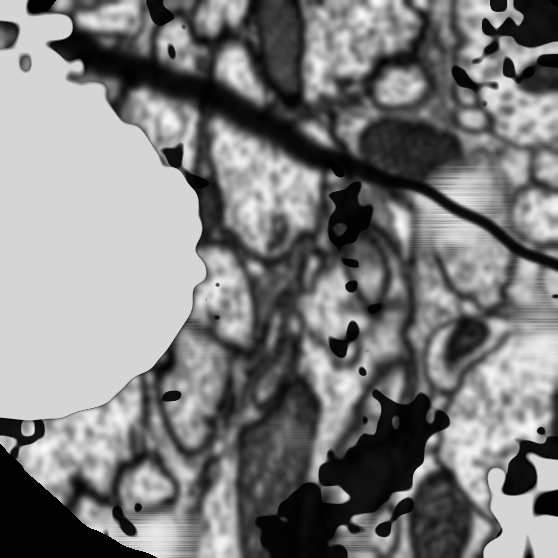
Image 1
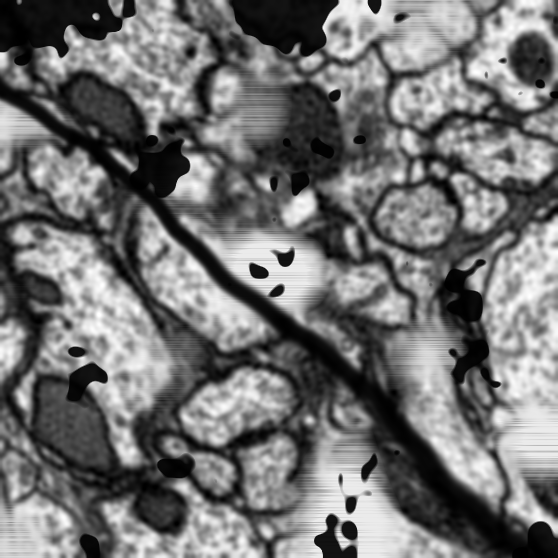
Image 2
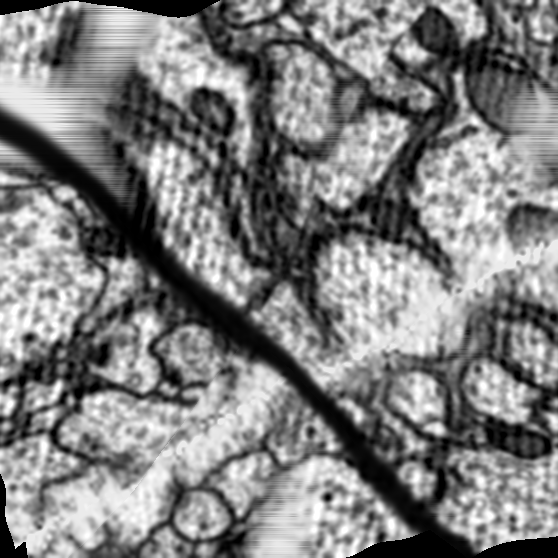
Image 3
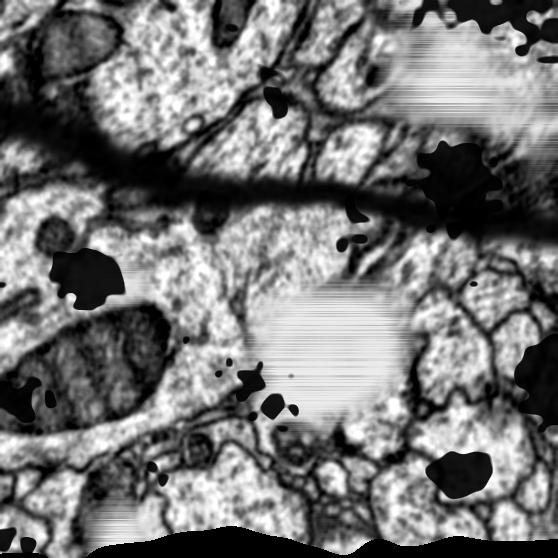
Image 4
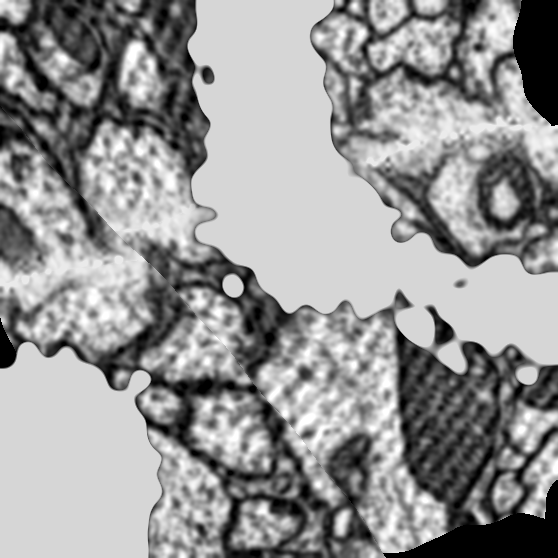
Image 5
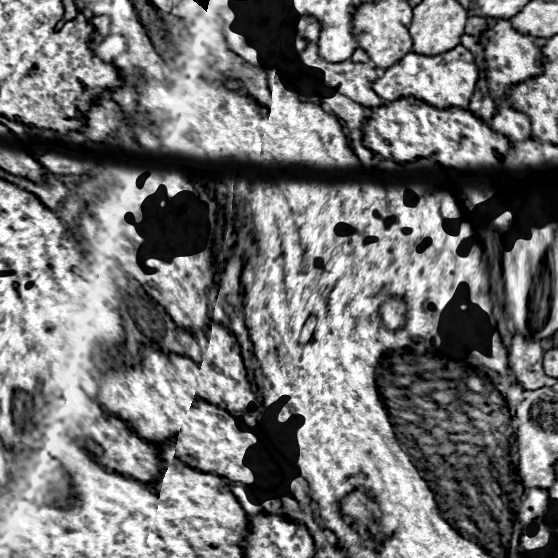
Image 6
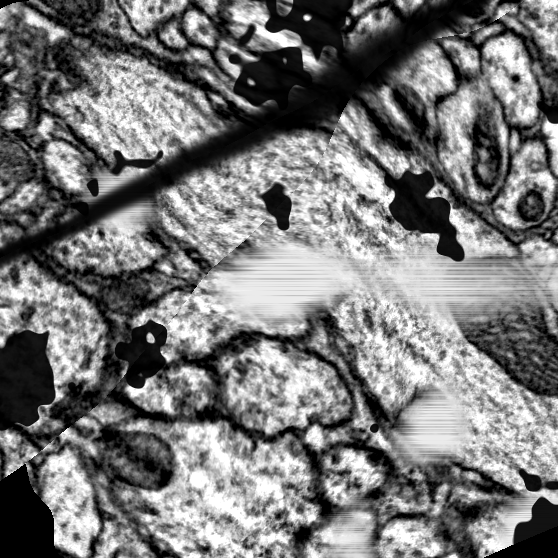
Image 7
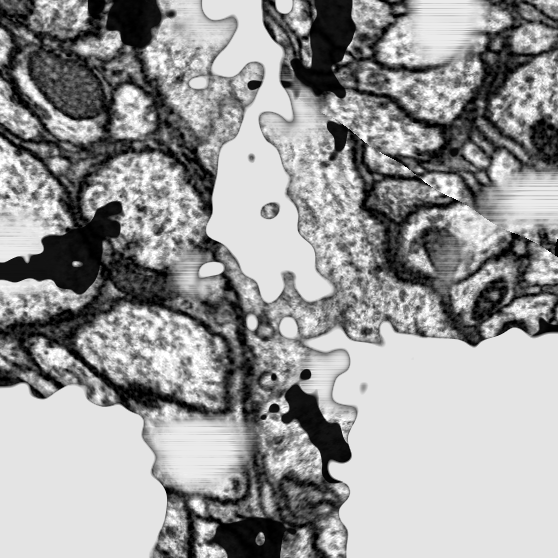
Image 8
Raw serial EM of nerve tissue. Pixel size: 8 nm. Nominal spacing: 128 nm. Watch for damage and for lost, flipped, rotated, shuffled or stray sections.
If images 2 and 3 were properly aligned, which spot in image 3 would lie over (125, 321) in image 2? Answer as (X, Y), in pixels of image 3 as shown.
(443, 204)

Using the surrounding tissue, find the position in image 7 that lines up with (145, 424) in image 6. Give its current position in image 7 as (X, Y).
(210, 350)

